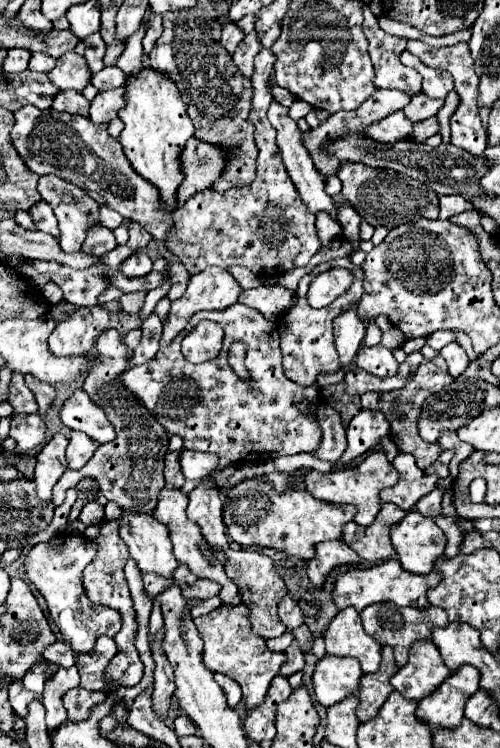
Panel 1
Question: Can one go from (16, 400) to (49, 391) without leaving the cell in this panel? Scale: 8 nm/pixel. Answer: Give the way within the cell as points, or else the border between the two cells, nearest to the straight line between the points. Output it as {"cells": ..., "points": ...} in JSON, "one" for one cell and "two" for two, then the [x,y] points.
{"cells":"two","points":[[25,375],[25,384],[35,395],[38,413]]}

